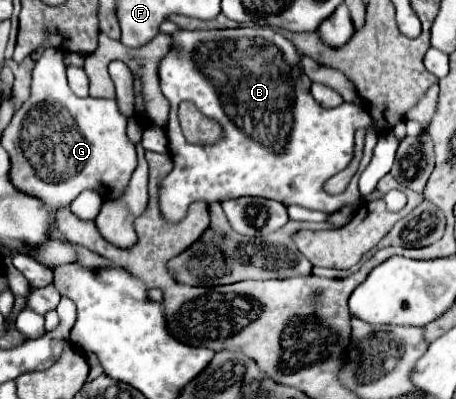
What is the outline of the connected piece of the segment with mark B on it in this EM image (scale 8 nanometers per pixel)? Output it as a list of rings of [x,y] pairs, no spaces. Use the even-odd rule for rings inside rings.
[[[242,26],[242,28],[234,28],[234,30],[178,30],[172,34],[174,36],[174,48],[170,50],[170,54],[160,62],[160,68],[158,68],[158,74],[160,74],[160,86],[162,86],[162,92],[164,96],[168,98],[170,102],[170,120],[168,120],[168,126],[166,126],[166,134],[168,134],[168,140],[170,140],[170,156],[174,160],[174,170],[158,184],[158,194],[160,194],[160,214],[166,222],[170,224],[176,224],[180,222],[184,216],[186,216],[186,210],[192,202],[196,200],[206,200],[208,204],[210,202],[222,202],[222,200],[228,200],[228,198],[240,198],[240,196],[262,196],[262,198],[270,198],[270,200],[278,200],[278,202],[284,202],[286,206],[290,204],[298,204],[298,206],[304,206],[304,208],[310,208],[310,210],[322,210],[322,212],[338,212],[340,208],[344,206],[354,206],[360,202],[360,192],[358,192],[358,178],[360,174],[356,174],[352,178],[352,184],[342,192],[342,194],[336,194],[336,196],[330,196],[324,192],[324,182],[338,174],[340,170],[344,170],[350,160],[352,160],[352,148],[354,148],[354,132],[358,128],[370,128],[372,124],[372,118],[368,114],[366,108],[358,106],[358,104],[342,104],[340,110],[328,110],[328,108],[322,108],[318,106],[318,102],[314,102],[312,94],[310,94],[310,78],[308,78],[308,84],[306,84],[306,76],[302,74],[302,66],[300,66],[300,58],[302,54],[298,54],[298,50],[294,50],[294,44],[290,40],[286,40],[280,32],[274,32],[270,28],[248,28],[248,26]],[[182,100],[190,100],[196,104],[196,108],[206,116],[206,118],[212,118],[216,120],[222,130],[224,130],[224,136],[216,142],[216,144],[210,144],[210,146],[196,146],[196,144],[188,144],[184,140],[184,134],[178,126],[178,118],[176,118],[176,112],[178,112],[178,104]]]

